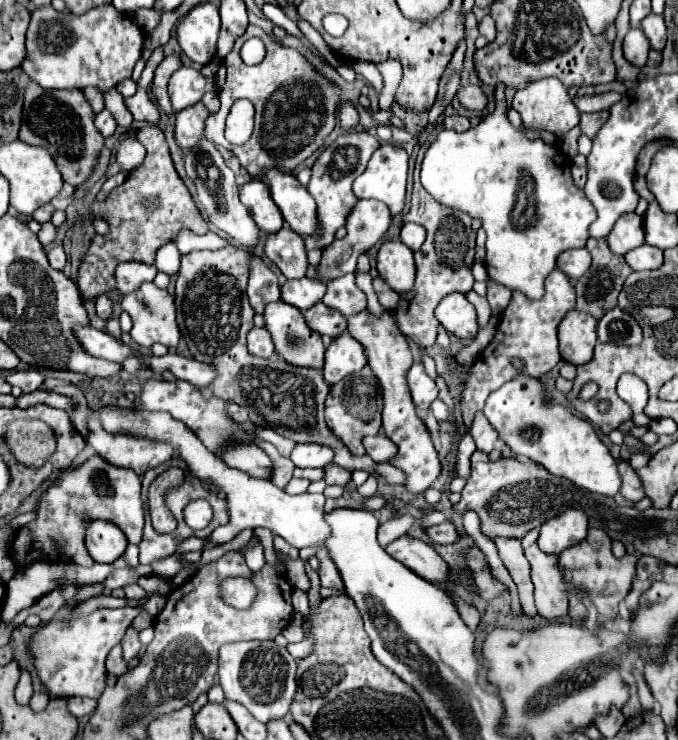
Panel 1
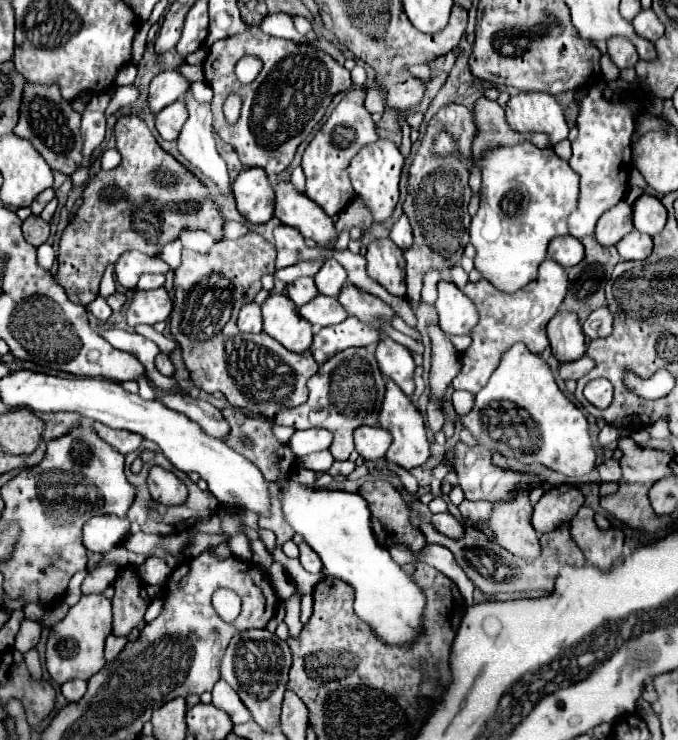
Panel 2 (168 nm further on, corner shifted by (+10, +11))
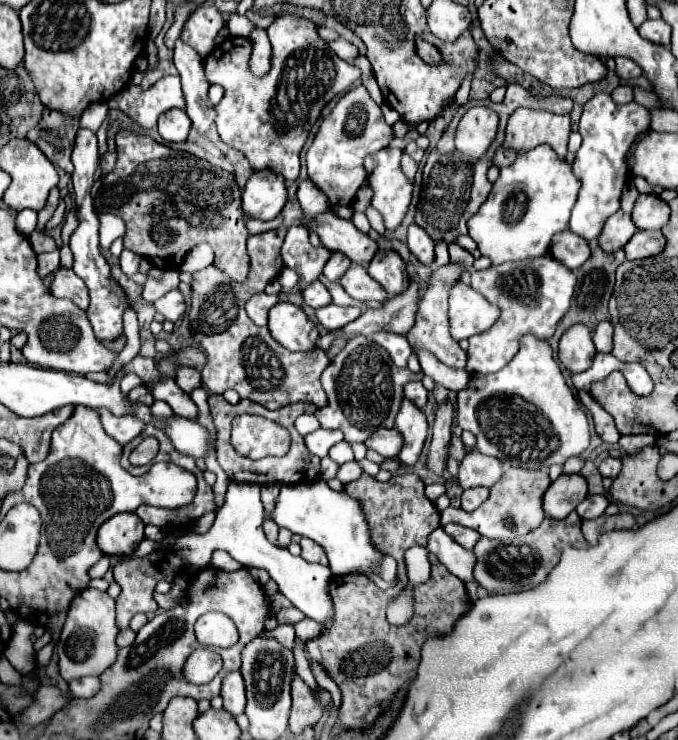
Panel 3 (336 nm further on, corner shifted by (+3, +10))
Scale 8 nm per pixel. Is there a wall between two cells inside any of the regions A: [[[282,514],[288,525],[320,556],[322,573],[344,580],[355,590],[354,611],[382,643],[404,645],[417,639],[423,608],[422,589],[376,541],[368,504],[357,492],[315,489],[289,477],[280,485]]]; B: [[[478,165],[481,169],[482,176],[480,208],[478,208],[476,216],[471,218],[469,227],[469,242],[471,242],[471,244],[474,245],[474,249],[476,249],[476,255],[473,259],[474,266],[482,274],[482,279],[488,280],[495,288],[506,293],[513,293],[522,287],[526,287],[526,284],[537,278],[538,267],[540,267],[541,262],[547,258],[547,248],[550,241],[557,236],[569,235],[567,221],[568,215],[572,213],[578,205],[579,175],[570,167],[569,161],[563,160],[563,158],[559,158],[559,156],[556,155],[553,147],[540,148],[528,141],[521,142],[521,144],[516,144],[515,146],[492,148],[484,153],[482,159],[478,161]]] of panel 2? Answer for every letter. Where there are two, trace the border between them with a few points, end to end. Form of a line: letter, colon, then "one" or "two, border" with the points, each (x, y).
A: one
B: one

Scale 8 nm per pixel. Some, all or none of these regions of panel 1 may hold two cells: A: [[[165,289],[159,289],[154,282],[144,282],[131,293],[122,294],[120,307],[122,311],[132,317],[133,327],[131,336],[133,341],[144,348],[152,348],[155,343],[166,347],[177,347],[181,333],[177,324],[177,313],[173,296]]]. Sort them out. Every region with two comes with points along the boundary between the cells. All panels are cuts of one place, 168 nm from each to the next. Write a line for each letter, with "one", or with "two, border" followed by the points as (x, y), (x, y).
A: one

